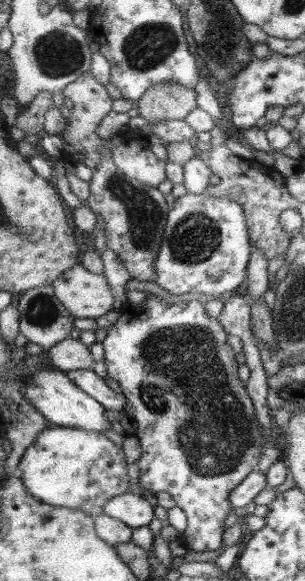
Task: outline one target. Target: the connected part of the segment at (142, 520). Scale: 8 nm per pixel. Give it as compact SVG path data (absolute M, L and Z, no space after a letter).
M133 490L120 493L102 505L102 513L133 529L148 525L154 517L151 505Z

